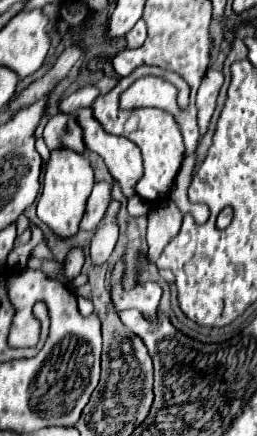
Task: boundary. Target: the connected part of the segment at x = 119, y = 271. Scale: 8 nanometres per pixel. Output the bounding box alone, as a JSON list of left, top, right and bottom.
[111,260,161,316]

